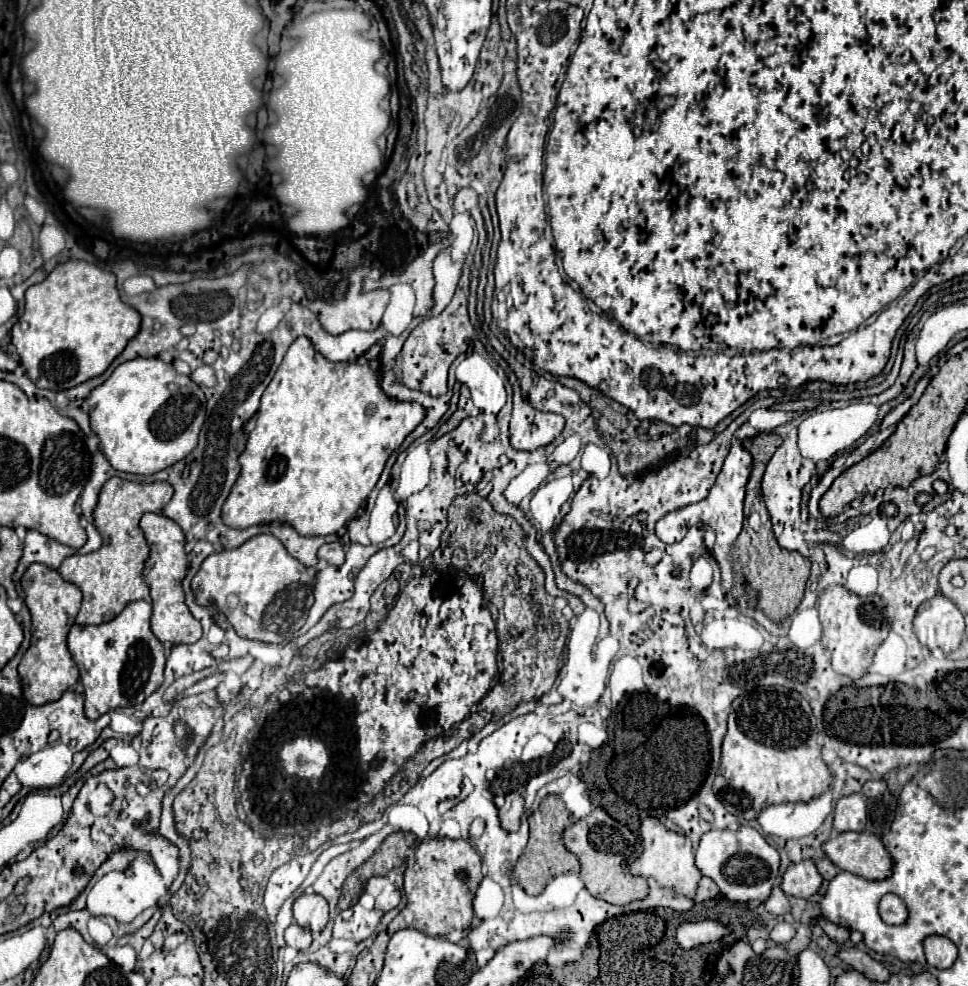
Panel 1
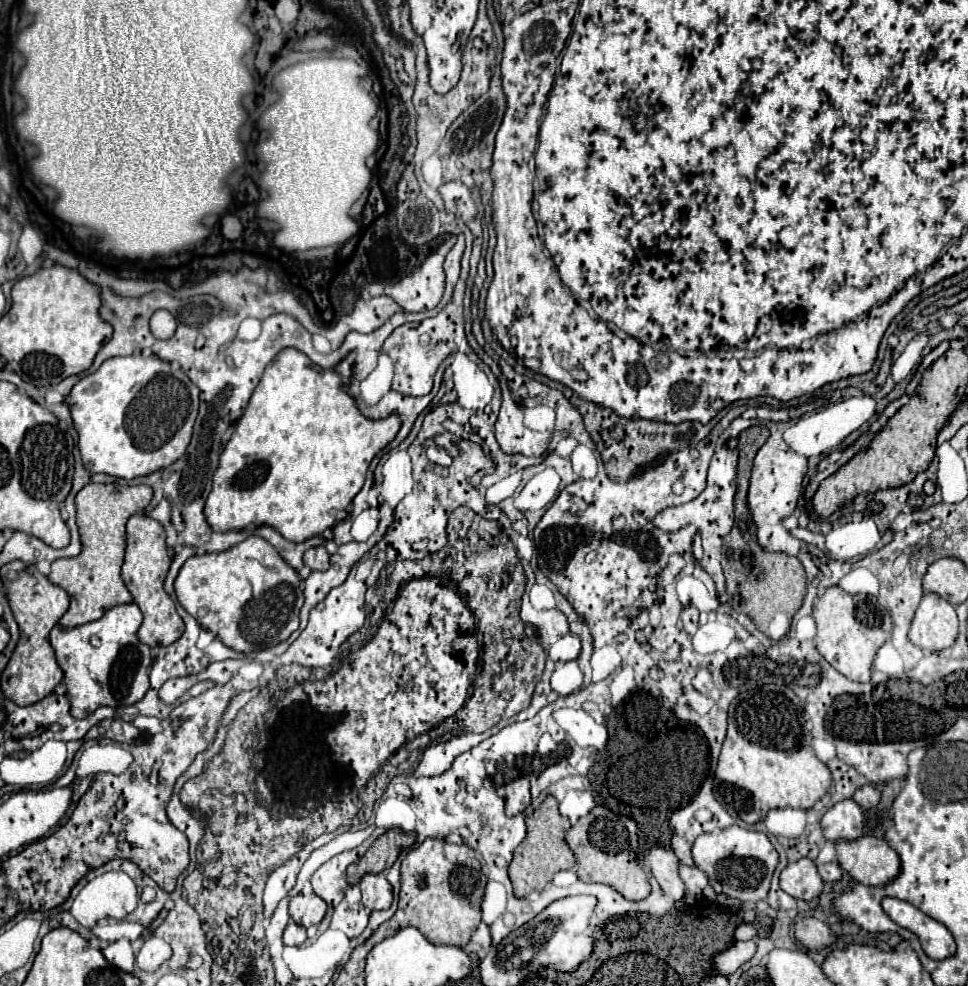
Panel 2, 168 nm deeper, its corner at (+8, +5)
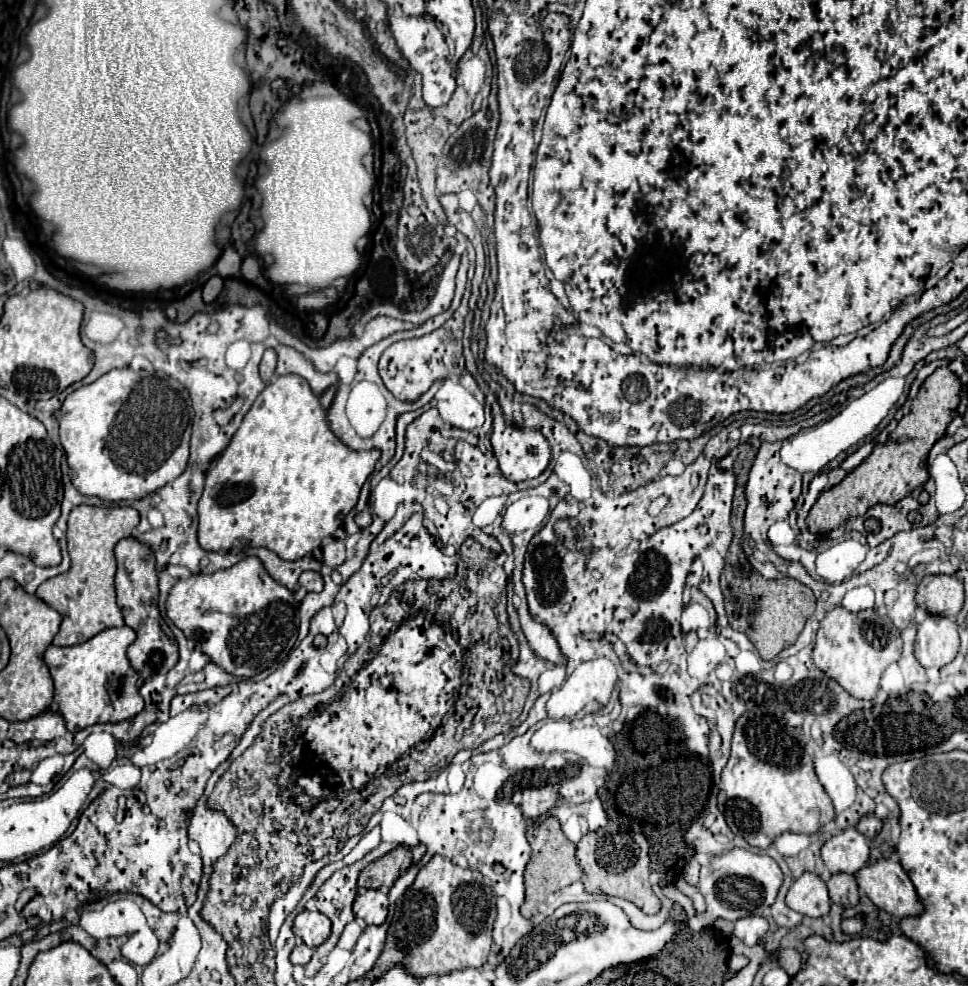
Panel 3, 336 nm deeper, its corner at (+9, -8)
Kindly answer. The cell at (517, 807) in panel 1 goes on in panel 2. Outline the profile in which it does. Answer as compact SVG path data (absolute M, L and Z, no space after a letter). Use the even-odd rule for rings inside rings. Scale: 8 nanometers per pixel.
M521 777L521 779L515 779L511 781L507 787L505 787L507 795L505 795L505 801L507 801L507 815L517 815L521 811L525 811L529 805L531 805L531 783L529 783L529 777Z

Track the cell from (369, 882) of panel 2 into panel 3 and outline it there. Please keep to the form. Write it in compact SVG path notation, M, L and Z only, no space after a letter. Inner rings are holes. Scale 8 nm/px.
M366 890L354 900L354 916L366 924L382 924L388 916L388 894L384 890Z

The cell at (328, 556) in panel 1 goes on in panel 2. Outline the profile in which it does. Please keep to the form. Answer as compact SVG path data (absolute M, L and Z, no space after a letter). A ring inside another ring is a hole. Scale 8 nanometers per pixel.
M323 545L319 547L311 547L305 555L303 555L303 563L311 569L311 571L327 571L329 569L329 553Z

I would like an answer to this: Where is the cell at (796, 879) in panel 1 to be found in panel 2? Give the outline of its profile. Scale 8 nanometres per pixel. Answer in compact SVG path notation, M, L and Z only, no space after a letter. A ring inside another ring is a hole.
M807 857L789 863L781 873L781 889L795 899L817 899L823 891L823 879L817 873L817 865Z

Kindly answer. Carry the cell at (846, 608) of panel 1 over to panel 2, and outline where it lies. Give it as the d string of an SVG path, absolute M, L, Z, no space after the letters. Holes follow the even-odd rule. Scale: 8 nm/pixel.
M831 587L817 599L813 607L813 617L817 623L817 651L825 657L825 661L851 681L869 683L873 657L877 649L887 641L891 631L887 611L877 601L877 597L849 595L839 587Z

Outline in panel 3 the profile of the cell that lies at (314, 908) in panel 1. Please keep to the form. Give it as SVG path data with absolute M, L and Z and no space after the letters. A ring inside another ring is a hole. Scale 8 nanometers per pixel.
M304 910L294 918L292 930L298 938L304 940L306 946L316 948L330 936L330 920L318 910L314 912Z

